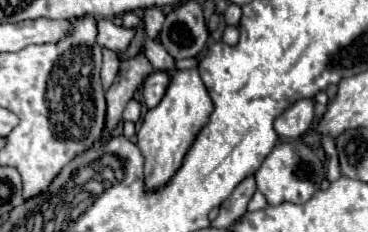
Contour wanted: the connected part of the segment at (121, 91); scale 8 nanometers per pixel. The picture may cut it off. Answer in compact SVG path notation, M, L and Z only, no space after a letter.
M137 54L135 58L129 58L129 60L121 62L119 74L117 74L113 86L105 94L105 98L107 98L107 128L105 128L105 136L109 136L109 132L119 124L123 108L133 98L133 94L139 88L139 84L151 72L153 72L153 66L151 66L151 62L147 60L145 54Z

